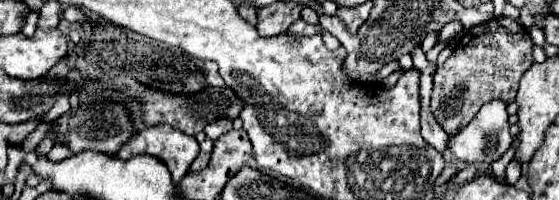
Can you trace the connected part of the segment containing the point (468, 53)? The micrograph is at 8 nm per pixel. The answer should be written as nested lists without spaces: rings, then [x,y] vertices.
[[[491,18],[463,34],[453,54],[437,66],[433,78],[431,112],[447,134],[455,134],[465,128],[479,108],[491,100],[503,100],[505,104],[515,100],[521,76],[535,64],[533,42],[527,30],[511,18]]]

